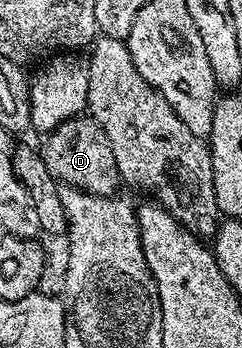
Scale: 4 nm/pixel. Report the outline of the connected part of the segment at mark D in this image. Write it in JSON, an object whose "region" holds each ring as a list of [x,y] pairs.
{"region":[[[90,115],[72,117],[45,134],[41,141],[42,145],[38,147],[40,158],[51,177],[59,184],[74,186],[99,197],[111,197],[119,192],[118,187],[122,182],[110,139]]]}

